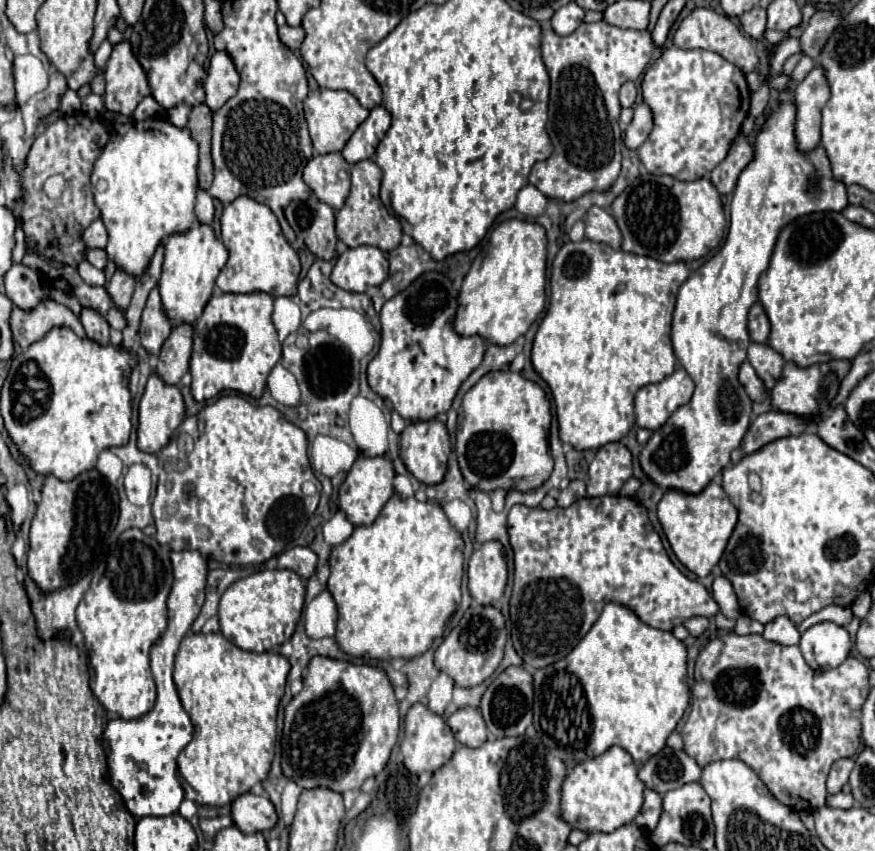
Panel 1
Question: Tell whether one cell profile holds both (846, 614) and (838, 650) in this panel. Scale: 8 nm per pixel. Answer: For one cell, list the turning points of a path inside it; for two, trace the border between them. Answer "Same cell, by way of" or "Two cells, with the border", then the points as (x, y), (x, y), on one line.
Two cells, with the border (802, 633), (806, 632), (811, 626), (826, 621), (844, 626)

